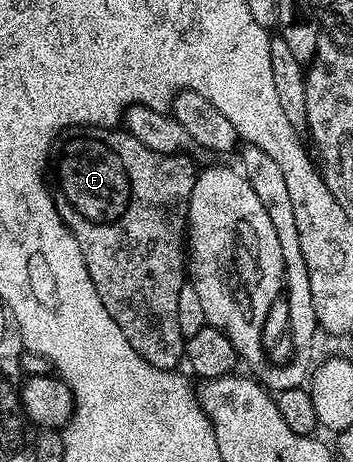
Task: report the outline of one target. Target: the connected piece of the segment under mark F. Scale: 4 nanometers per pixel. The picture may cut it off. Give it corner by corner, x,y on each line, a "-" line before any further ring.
82,128
70,136
66,143
61,143
62,155
58,158
60,201
57,208
62,221
76,236
92,282
96,284
96,292
104,308
108,308
108,316
112,316
120,332
124,332
128,344
132,344
152,368
177,371
178,365
184,362
186,338
180,332
176,312
180,288
188,274
184,239
188,234
190,197
200,173
199,167
194,167
189,153
152,152
152,148
140,144
136,136
122,128

